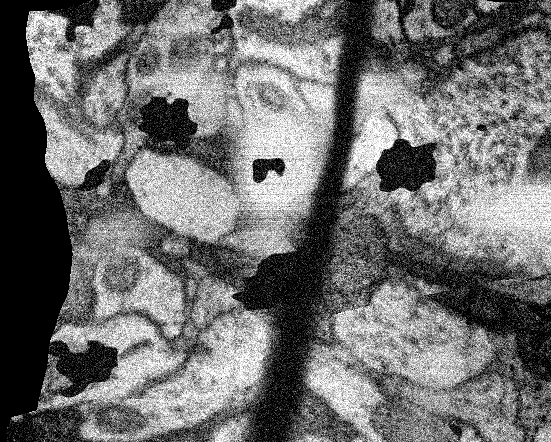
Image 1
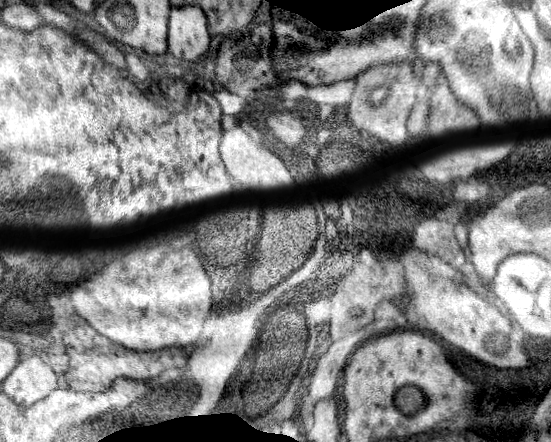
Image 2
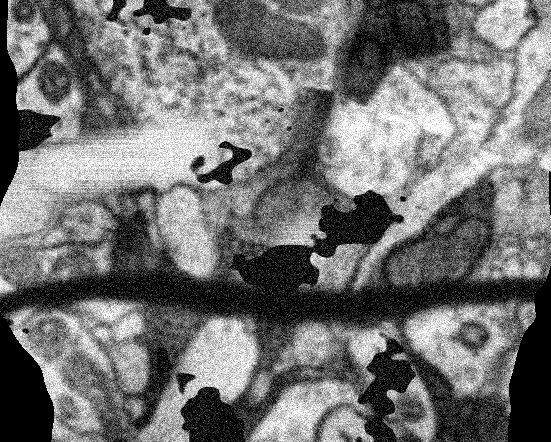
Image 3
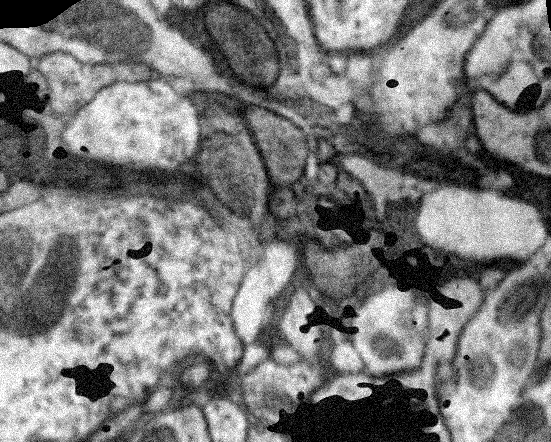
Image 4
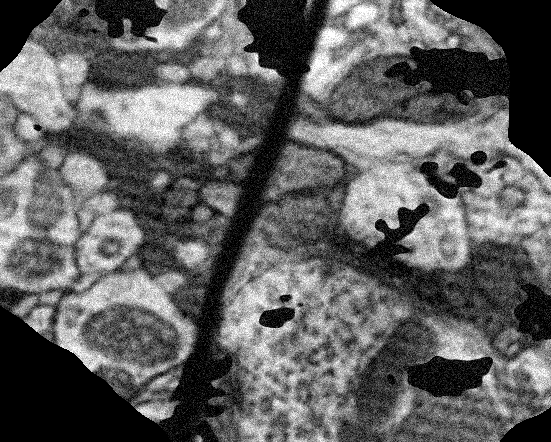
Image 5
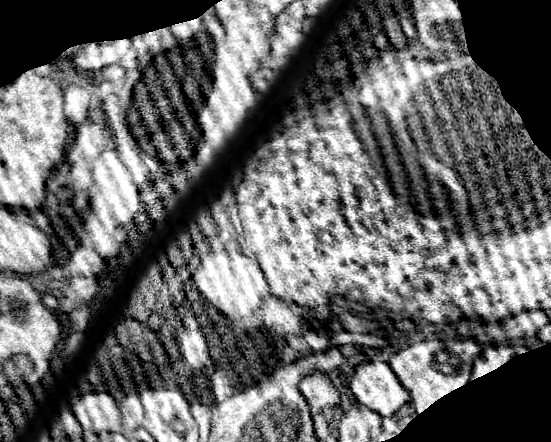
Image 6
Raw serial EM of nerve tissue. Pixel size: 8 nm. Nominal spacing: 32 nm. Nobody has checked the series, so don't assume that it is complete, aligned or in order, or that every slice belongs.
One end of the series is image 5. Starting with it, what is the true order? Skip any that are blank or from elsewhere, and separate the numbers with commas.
5, 6, 3, 2, 1, 4

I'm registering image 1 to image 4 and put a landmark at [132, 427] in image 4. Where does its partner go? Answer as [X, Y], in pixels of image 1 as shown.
[471, 34]

